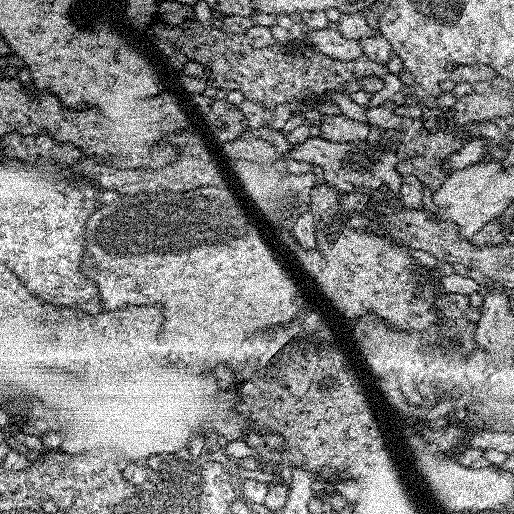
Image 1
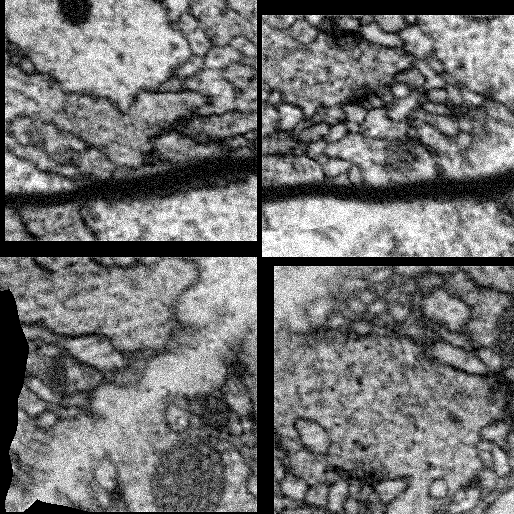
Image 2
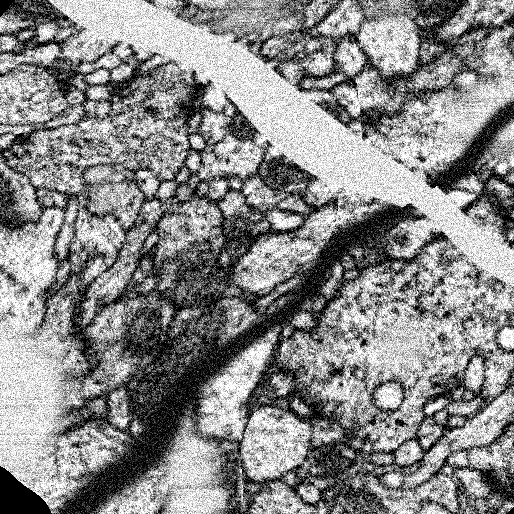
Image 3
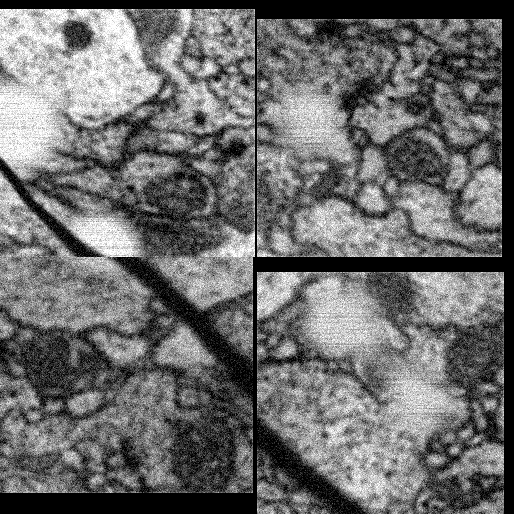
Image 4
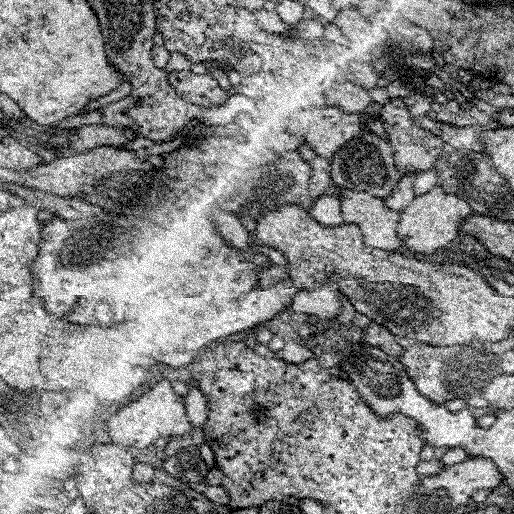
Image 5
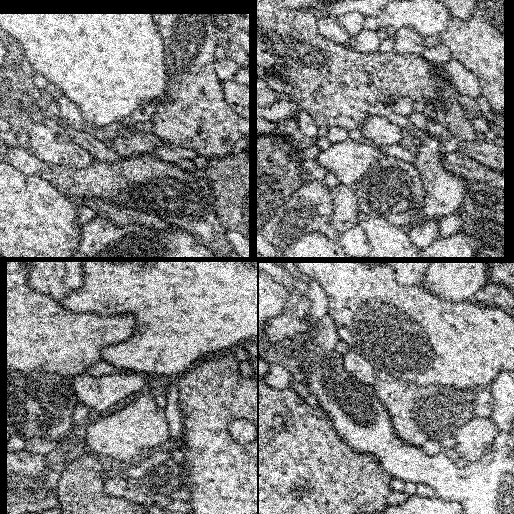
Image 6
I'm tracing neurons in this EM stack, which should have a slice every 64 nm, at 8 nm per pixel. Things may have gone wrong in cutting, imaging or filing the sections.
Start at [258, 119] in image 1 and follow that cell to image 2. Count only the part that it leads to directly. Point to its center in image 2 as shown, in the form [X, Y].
[290, 118]

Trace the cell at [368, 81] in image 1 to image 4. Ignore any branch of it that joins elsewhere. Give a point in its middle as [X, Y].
[453, 46]

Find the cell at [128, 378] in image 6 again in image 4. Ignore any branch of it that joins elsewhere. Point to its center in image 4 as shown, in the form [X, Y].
[122, 352]

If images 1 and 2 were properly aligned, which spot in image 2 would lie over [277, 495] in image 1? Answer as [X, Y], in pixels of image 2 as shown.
[317, 490]

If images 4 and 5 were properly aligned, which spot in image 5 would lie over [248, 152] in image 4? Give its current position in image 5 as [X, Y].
[212, 150]

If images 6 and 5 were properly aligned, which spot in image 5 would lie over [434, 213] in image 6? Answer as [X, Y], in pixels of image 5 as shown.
[403, 179]

